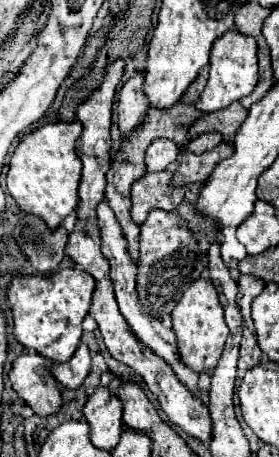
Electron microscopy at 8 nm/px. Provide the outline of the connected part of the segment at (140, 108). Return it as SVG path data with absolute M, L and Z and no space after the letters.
M135 70L135 74L119 90L117 118L119 118L119 130L125 136L129 130L135 130L137 126L141 126L143 116L149 108L141 86L143 86L143 72Z

